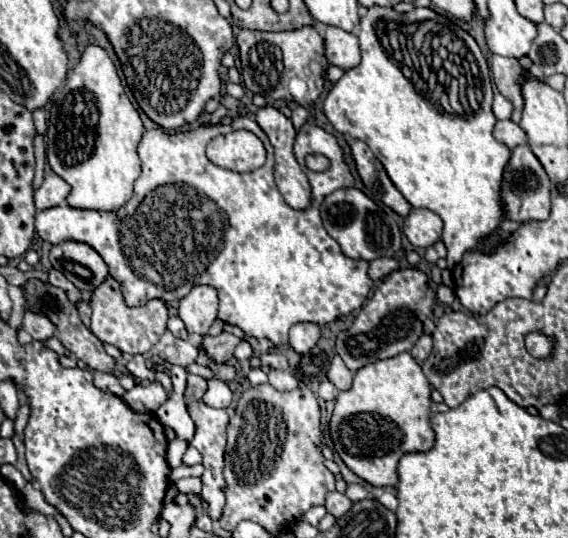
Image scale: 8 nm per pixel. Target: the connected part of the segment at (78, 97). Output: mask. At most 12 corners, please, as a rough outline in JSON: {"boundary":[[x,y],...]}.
{"boundary":[[87,46],[55,92],[47,162],[67,204],[125,206],[143,122]]}

